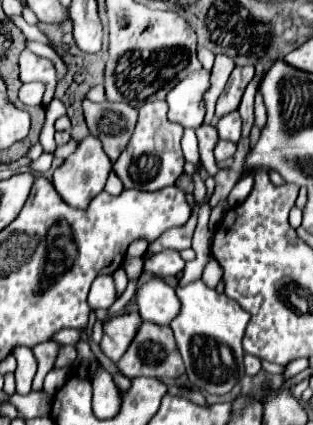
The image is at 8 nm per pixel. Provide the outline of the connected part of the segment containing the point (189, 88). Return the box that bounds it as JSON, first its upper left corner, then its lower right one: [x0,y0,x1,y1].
[169,72,209,128]

